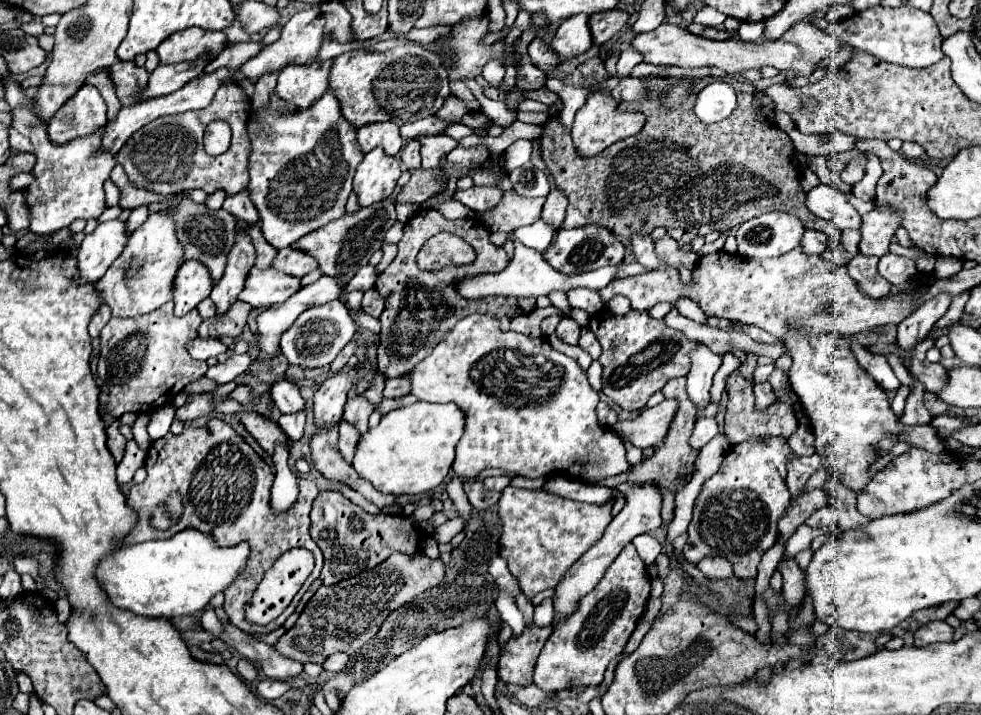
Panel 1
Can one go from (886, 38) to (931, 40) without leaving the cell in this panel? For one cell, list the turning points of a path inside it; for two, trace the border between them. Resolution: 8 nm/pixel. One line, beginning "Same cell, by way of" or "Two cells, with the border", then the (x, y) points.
Same cell, by way of (891, 35)

